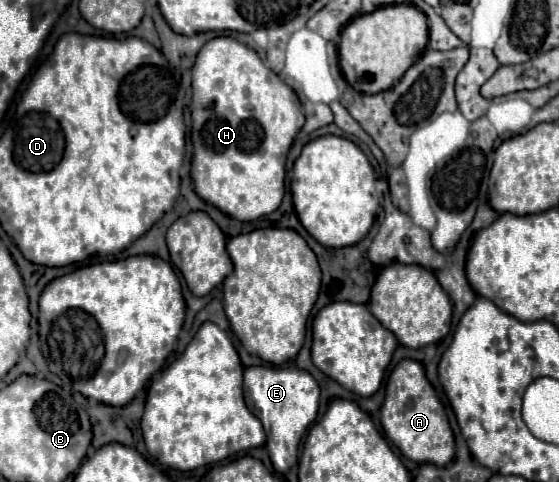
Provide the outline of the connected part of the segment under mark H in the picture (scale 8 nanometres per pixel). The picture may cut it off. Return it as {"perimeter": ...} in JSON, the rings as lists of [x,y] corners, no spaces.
{"perimeter":[[[215,37],[201,47],[193,65],[191,121],[191,175],[197,195],[239,221],[255,221],[261,215],[273,213],[285,193],[285,161],[289,147],[305,123],[295,91],[277,73],[265,67],[253,49],[233,37]]]}

